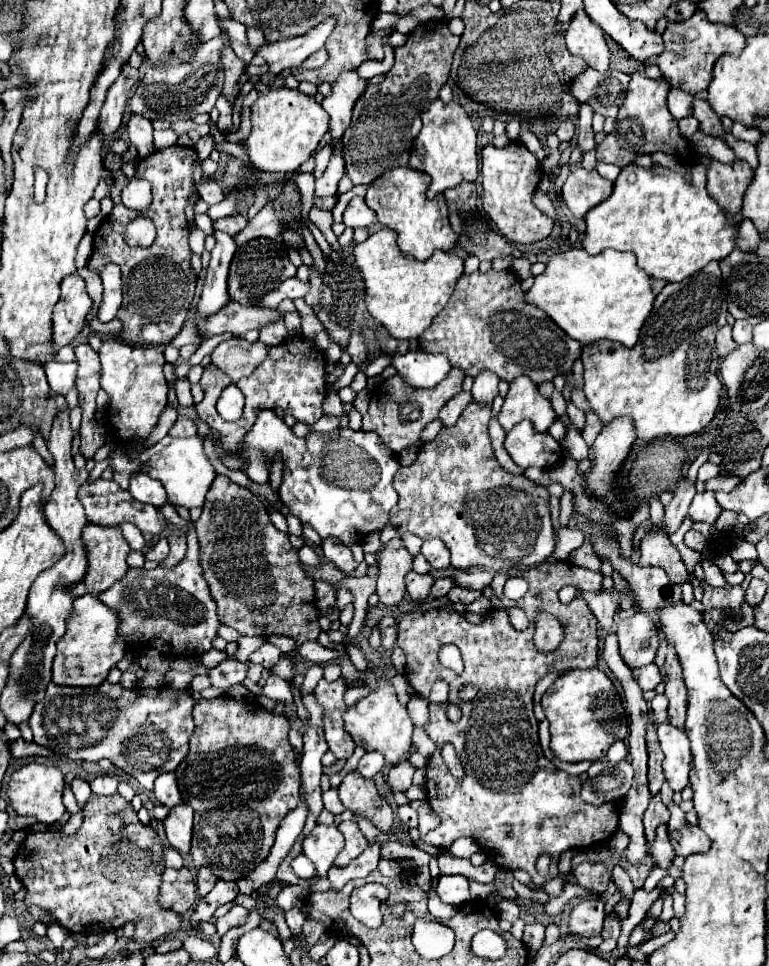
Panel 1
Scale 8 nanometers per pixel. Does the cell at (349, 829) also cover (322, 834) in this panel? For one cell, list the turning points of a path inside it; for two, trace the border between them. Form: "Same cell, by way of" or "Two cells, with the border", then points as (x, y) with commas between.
Two cells, with the border (334, 866), (334, 862), (337, 858), (337, 855), (341, 852), (341, 849), (344, 847), (344, 837), (343, 834), (338, 830), (338, 824)

